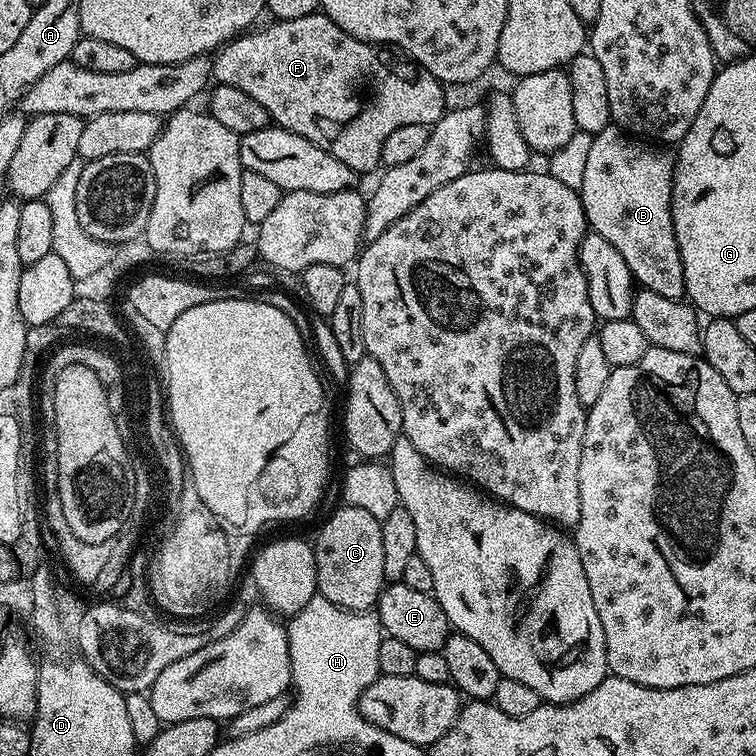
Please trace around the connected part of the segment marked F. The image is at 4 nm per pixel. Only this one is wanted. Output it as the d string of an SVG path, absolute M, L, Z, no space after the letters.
M323 11L306 14L306 18L271 23L265 28L249 30L223 45L211 61L211 79L216 84L234 86L250 94L254 102L266 106L269 121L275 127L290 130L314 142L314 146L322 146L322 150L334 154L338 162L346 162L346 166L358 174L375 173L381 167L382 146L393 130L419 124L431 126L444 116L446 88L434 74L415 62L399 64L387 47L368 44L346 34L346 30Z

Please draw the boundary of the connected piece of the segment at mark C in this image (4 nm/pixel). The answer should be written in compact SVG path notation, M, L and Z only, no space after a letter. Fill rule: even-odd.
M341 503L328 516L328 521L320 528L320 533L314 539L316 550L316 569L318 570L318 582L316 590L319 595L328 599L334 606L345 608L347 612L363 612L377 607L380 593L386 587L384 578L384 563L382 562L382 526L381 520L374 518L368 508L362 506L350 506Z

